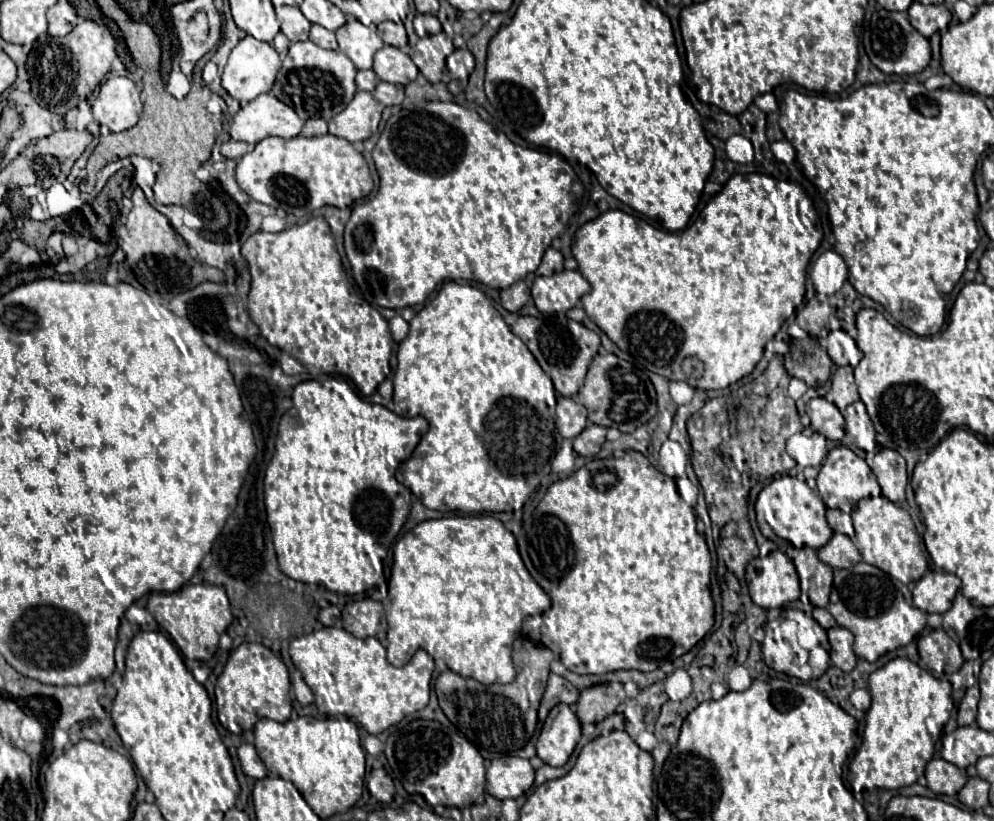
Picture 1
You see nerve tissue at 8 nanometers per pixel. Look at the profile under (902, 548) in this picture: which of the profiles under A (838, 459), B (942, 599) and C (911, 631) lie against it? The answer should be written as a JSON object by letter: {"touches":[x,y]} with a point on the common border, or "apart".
{"A":{"touches":[866,498]},"B":{"touches":[921,577]},"C":{"touches":[885,572]}}

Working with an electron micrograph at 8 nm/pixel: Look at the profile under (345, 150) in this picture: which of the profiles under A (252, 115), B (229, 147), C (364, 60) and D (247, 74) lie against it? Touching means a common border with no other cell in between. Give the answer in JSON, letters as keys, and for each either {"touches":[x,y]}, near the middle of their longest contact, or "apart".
{"A":{"touches":[277,136]},"B":{"touches":[245,154]},"C":"apart","D":"apart"}

